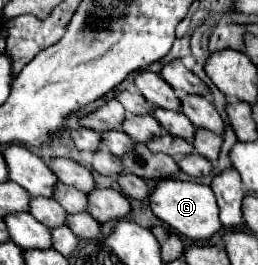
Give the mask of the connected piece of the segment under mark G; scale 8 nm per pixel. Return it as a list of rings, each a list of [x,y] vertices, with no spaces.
[[[165,177],[149,193],[149,205],[151,205],[151,211],[155,213],[155,217],[159,217],[171,229],[175,229],[177,233],[181,233],[181,235],[185,235],[189,239],[205,241],[213,233],[217,233],[221,229],[217,201],[215,201],[213,191],[209,189],[209,185]]]

